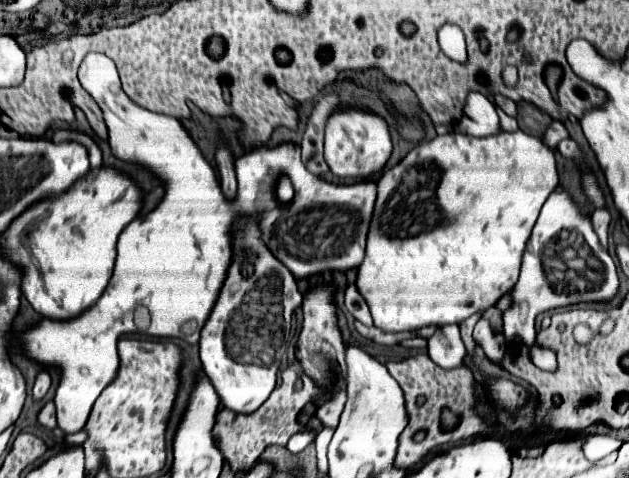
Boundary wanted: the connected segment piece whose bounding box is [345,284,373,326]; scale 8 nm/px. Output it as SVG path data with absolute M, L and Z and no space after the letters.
M349 284L347 290L345 290L345 308L349 310L349 314L351 314L355 320L363 322L365 326L373 326L369 306L367 306L367 302L363 300L363 296L357 292L355 284Z

